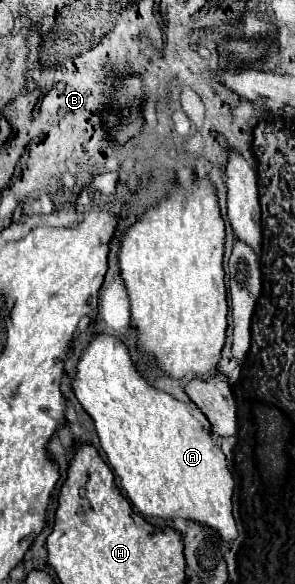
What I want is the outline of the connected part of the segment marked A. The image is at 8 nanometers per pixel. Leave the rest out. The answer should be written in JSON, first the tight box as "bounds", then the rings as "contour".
{"bounds":[72,334,236,546],"contour":[[[100,334],[90,342],[78,362],[78,372],[72,386],[78,402],[94,420],[100,446],[106,452],[110,466],[120,476],[120,484],[136,512],[144,518],[160,518],[164,522],[172,522],[176,516],[184,518],[212,530],[224,546],[230,546],[236,538],[230,500],[234,478],[226,466],[222,450],[218,448],[218,440],[210,436],[204,414],[200,414],[192,402],[180,402],[164,392],[158,392],[154,386],[148,386],[142,374],[134,368],[128,348],[118,338],[108,334]]]}

